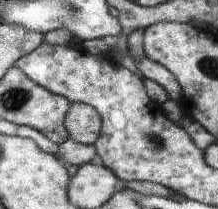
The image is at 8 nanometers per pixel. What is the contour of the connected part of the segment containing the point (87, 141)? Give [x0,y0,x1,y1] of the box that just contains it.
[66,103,102,145]

